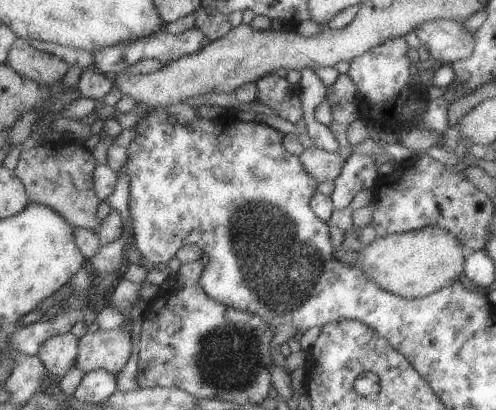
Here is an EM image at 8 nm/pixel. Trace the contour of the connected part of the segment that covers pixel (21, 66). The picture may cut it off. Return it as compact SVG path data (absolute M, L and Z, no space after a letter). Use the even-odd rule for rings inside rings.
M20 37L11 50L9 62L20 74L43 85L60 83L70 72L70 64L56 54L42 52L30 40Z

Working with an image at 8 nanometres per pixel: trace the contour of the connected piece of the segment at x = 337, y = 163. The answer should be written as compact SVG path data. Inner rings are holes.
M318 147L304 150L299 156L306 172L316 179L316 182L336 180L343 171L345 159L337 152L328 152Z

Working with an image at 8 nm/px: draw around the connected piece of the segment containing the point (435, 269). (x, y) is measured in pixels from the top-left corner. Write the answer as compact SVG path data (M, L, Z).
M434 225L399 235L378 236L369 246L363 245L358 251L356 264L362 265L369 279L374 280L385 291L393 292L407 299L415 299L439 291L465 274L466 255L463 244L454 233Z

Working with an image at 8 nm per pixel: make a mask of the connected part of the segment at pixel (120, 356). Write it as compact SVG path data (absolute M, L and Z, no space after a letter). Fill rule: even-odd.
M131 320L114 330L98 329L79 339L79 356L75 367L82 371L109 370L117 375L132 356Z

